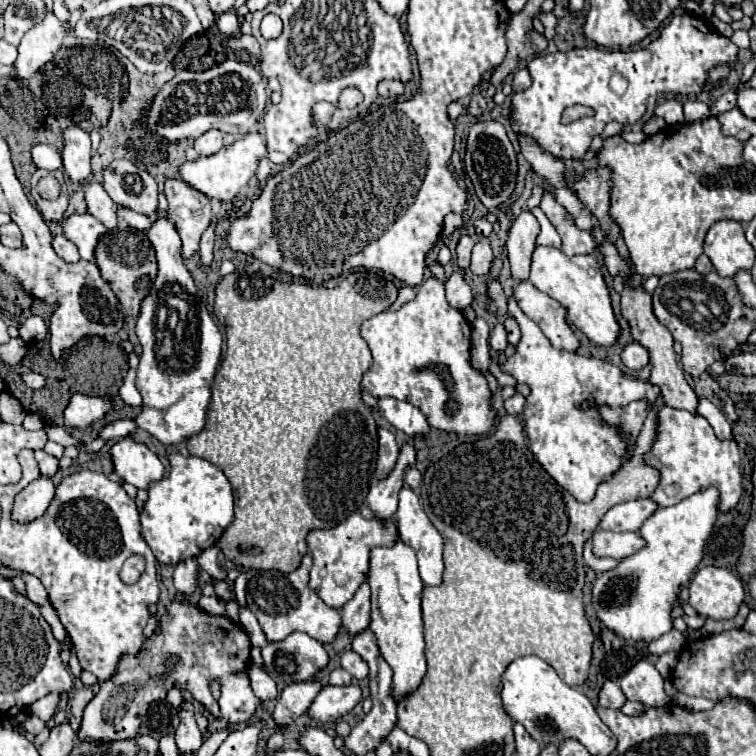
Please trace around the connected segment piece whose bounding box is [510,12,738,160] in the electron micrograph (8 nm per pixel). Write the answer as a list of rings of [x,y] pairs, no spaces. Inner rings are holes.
[[[684,12],[684,14],[674,14],[672,20],[664,26],[660,32],[658,40],[650,42],[644,48],[638,50],[602,50],[602,48],[572,48],[568,52],[554,52],[554,54],[542,54],[536,56],[528,62],[528,70],[534,70],[532,76],[532,86],[520,94],[512,94],[510,102],[514,104],[514,114],[512,114],[512,128],[516,134],[524,132],[532,136],[544,150],[552,152],[554,156],[564,156],[564,160],[572,158],[582,158],[588,148],[590,140],[598,134],[602,134],[604,126],[612,120],[620,122],[622,126],[632,126],[634,122],[642,120],[644,114],[648,112],[648,106],[654,106],[660,96],[698,96],[706,84],[708,84],[708,72],[718,66],[718,64],[728,64],[732,66],[738,58],[738,46],[732,44],[726,36],[716,32],[712,24],[704,20],[704,16]],[[614,74],[620,74],[628,80],[628,88],[624,94],[616,94],[610,88],[610,78]],[[572,104],[584,104],[594,110],[594,116],[578,118],[570,124],[560,124],[560,114],[564,112],[566,106]]]

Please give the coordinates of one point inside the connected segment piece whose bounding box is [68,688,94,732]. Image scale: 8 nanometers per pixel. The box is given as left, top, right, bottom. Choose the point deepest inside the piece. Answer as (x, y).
(82, 697)

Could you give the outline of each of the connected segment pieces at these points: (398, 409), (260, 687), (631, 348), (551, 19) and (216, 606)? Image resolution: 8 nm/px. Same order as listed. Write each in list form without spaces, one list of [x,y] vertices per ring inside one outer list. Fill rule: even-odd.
[[[378,398],[378,408],[396,430],[404,430],[408,436],[420,436],[428,432],[426,416],[410,402],[400,402],[396,398]]]
[[[250,664],[246,672],[248,672],[248,678],[250,678],[250,686],[252,686],[252,690],[254,690],[254,694],[258,698],[262,698],[262,700],[276,698],[276,694],[278,694],[276,684],[274,684],[274,680],[264,670],[260,670],[258,666]]]
[[[632,342],[628,344],[622,354],[620,354],[620,360],[622,364],[628,368],[628,370],[642,370],[648,362],[650,362],[650,356],[648,356],[648,350],[642,348],[640,344]]]
[[[548,12],[548,14],[542,14],[540,20],[542,20],[542,24],[544,24],[544,36],[546,36],[548,40],[552,40],[552,32],[554,32],[554,28],[556,28],[556,24],[558,24],[558,18],[554,16],[554,12]]]
[[[202,596],[198,602],[198,608],[206,614],[224,614],[224,602],[220,598],[206,598]]]

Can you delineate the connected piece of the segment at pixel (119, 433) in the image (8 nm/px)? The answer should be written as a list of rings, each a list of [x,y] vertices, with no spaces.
[[[116,420],[116,422],[108,424],[108,426],[104,426],[100,430],[98,438],[102,438],[102,440],[120,440],[124,436],[134,434],[134,430],[136,430],[134,420]]]

